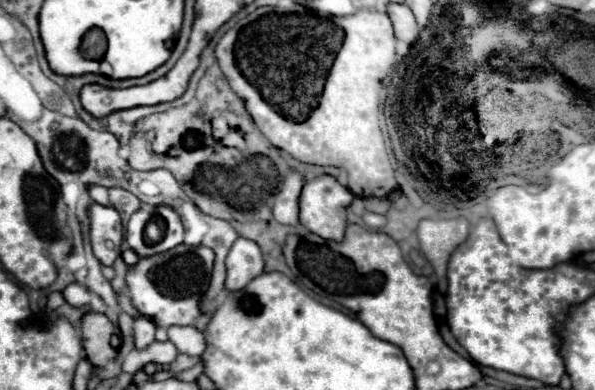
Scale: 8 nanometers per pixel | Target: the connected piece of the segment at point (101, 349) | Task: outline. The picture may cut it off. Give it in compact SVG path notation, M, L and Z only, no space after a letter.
M87 313L83 317L83 347L93 367L105 367L117 351L109 345L111 335L117 335L117 327L103 313Z

